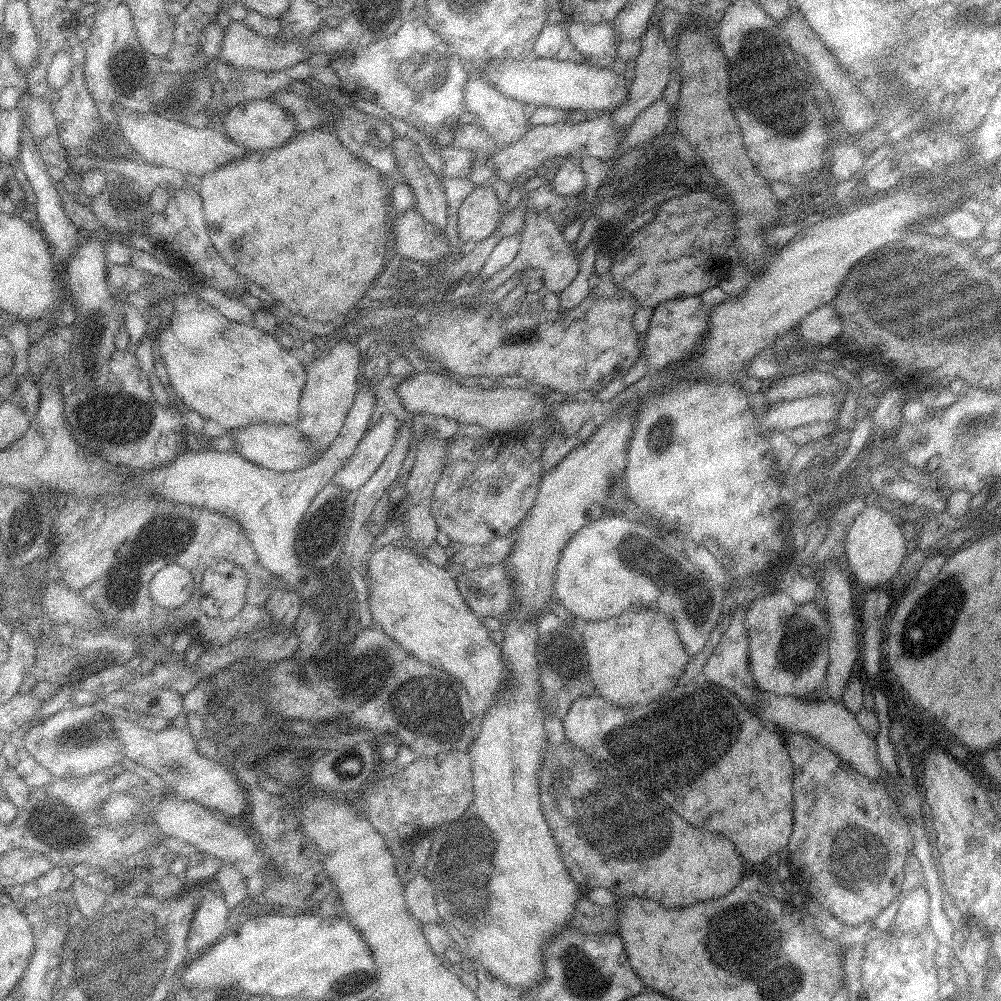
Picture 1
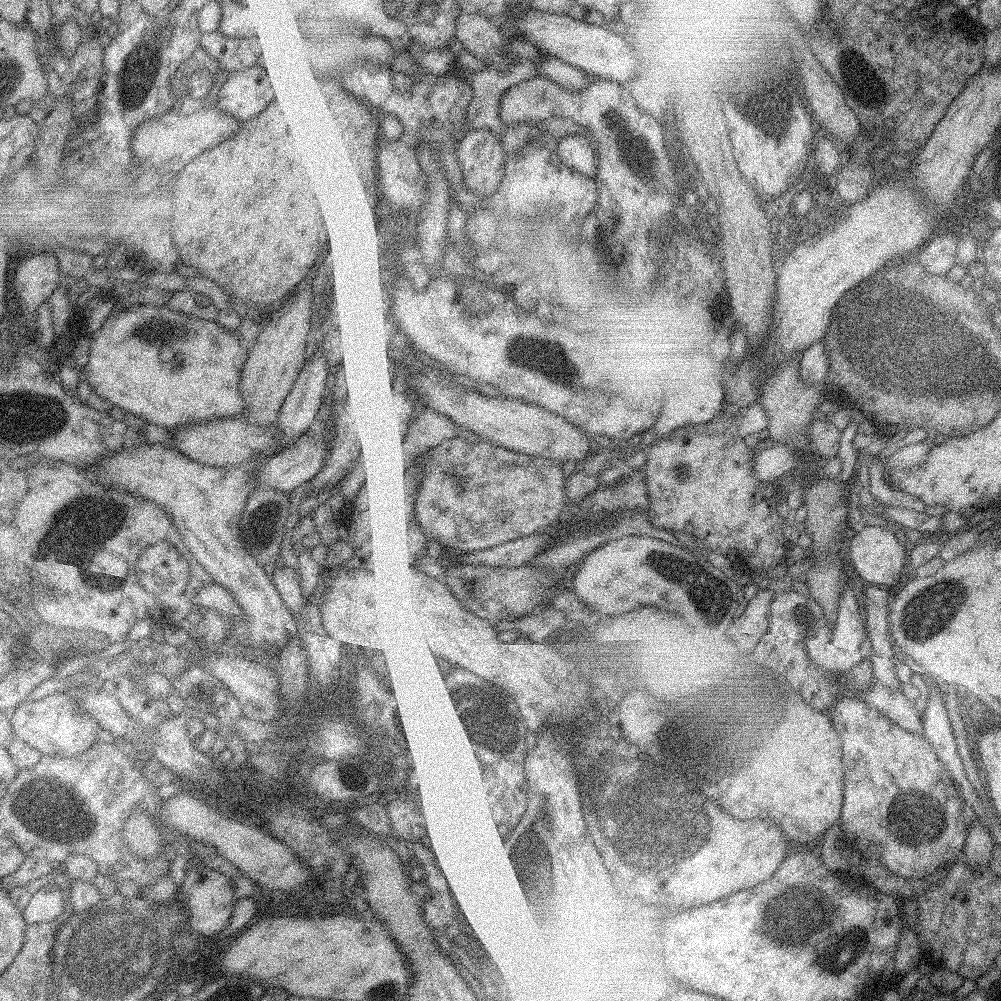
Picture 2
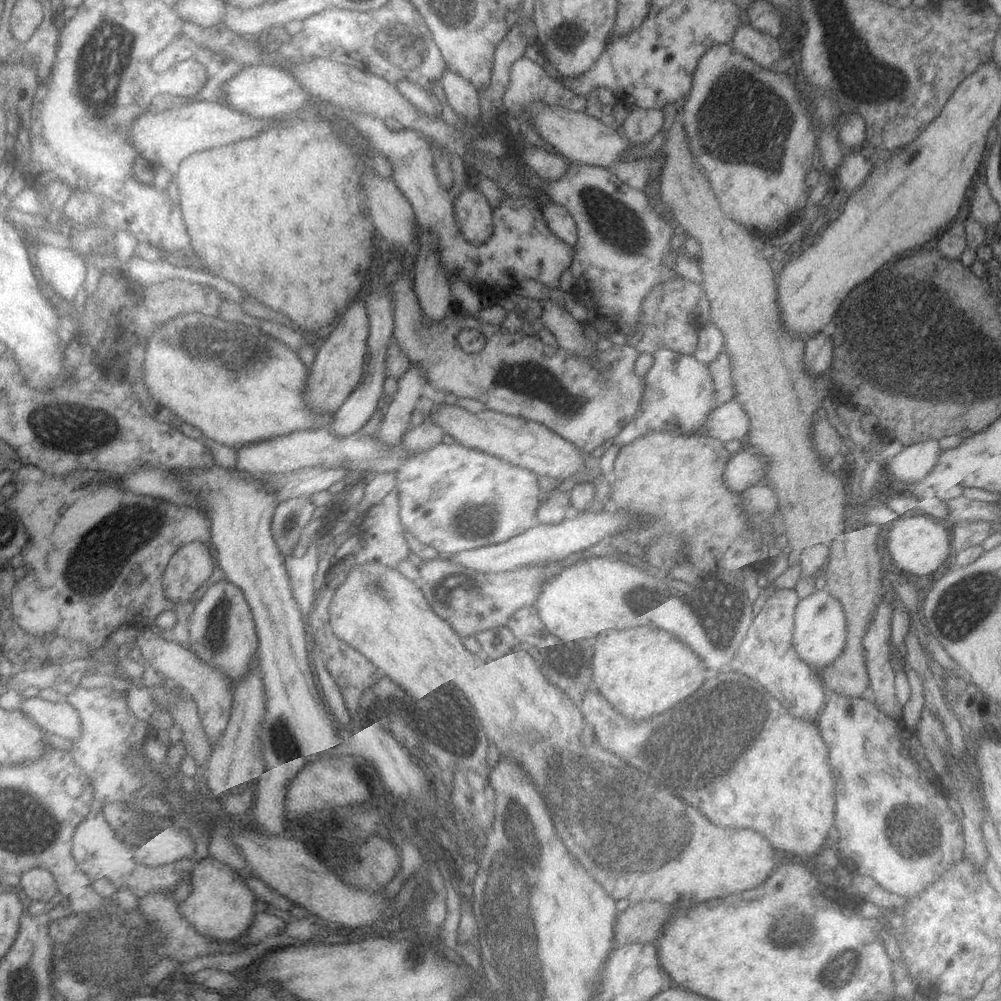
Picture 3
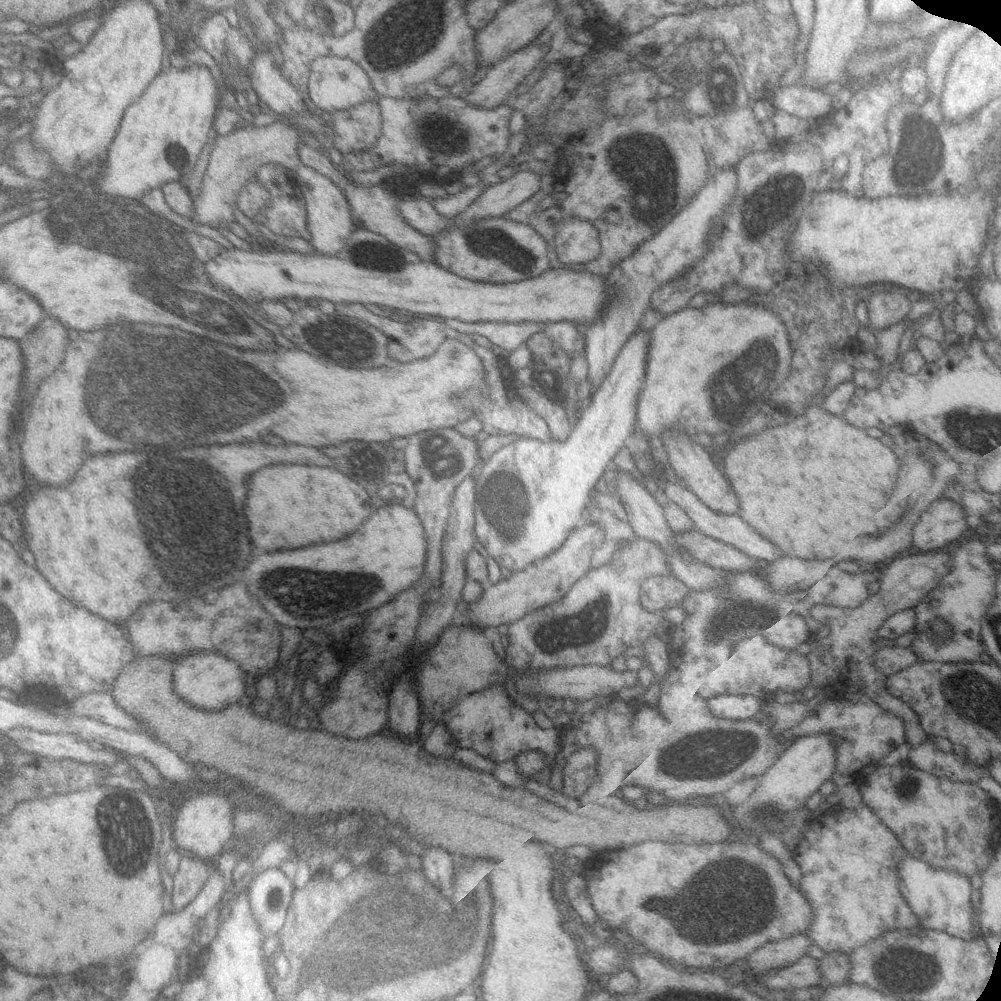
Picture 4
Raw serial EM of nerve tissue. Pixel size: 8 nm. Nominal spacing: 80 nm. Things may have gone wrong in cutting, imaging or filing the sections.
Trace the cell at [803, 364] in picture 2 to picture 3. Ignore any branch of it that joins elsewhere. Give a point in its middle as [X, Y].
[817, 357]

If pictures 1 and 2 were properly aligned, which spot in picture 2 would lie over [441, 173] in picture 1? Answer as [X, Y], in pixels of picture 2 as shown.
[437, 108]

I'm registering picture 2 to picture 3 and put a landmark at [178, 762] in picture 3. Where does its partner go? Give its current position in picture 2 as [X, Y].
[216, 750]

